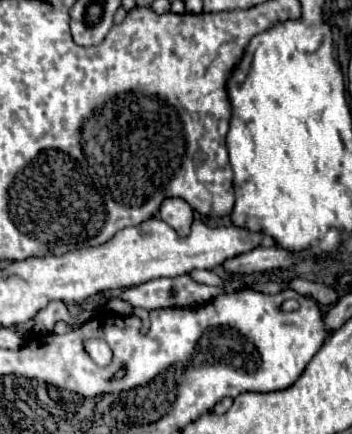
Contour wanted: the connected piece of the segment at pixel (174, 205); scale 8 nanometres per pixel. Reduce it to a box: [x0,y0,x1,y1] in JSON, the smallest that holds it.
[158,197,194,235]

